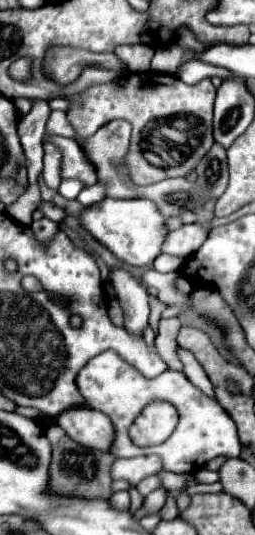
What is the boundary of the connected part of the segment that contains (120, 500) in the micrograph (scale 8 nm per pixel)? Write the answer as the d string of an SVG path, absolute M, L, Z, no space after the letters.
M124 490L124 492L114 492L110 496L110 502L116 510L128 510L130 508L130 494Z

